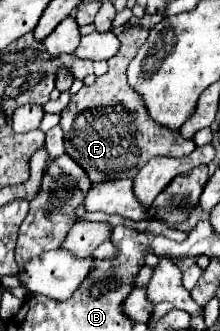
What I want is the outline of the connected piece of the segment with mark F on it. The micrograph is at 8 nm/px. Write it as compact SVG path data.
M140 24L124 30L120 40L120 50L108 60L110 70L96 78L92 86L82 86L78 94L74 94L68 106L60 114L60 128L64 132L66 154L76 160L88 174L92 184L120 180L120 178L136 178L140 168L156 156L174 156L182 158L194 152L194 142L184 140L180 132L172 134L172 130L164 130L148 118L144 106L140 106L140 98L130 90L126 80L128 62L136 56L136 50L148 38L146 28Z

